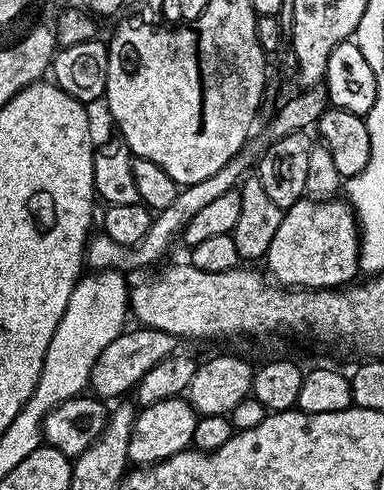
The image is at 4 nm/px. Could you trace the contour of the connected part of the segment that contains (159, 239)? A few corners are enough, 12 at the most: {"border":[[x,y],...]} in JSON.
{"border":[[246,142],[215,176],[178,189],[134,246],[103,232],[85,247],[88,269],[130,272],[159,261],[185,225],[256,167]]}

